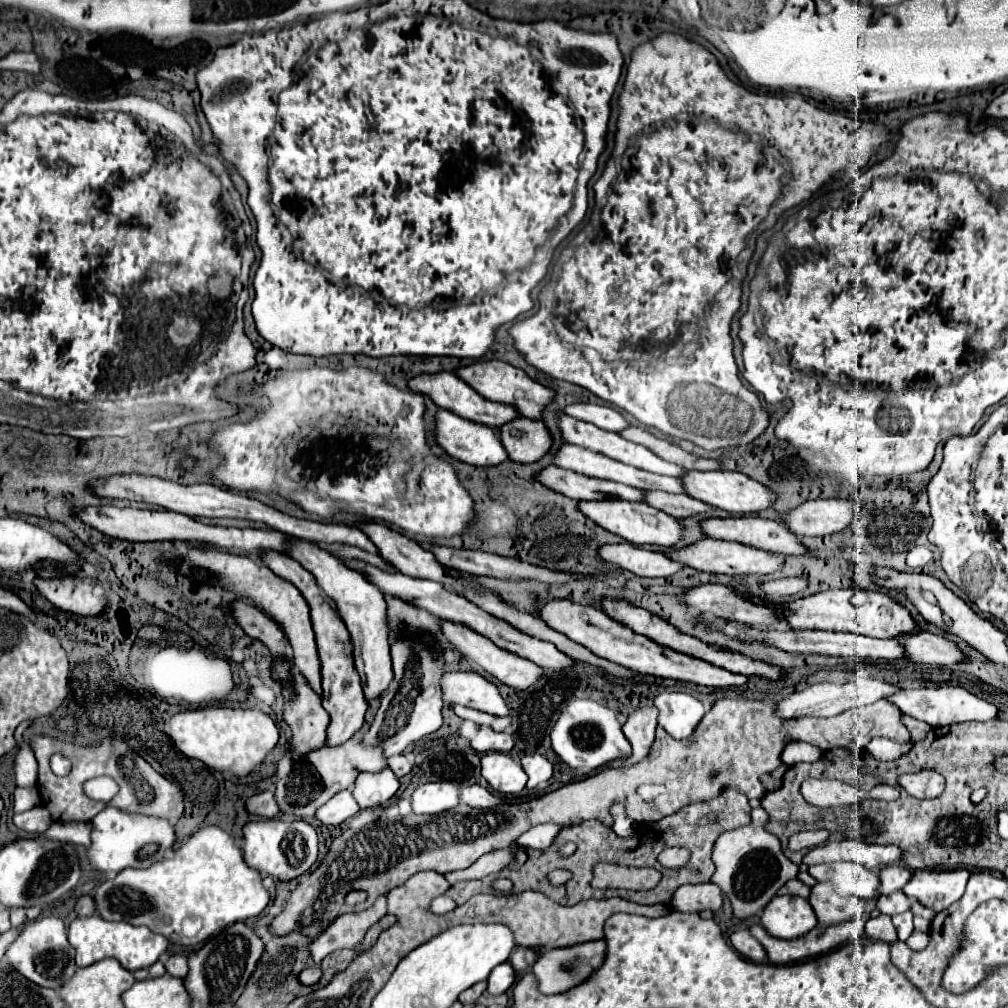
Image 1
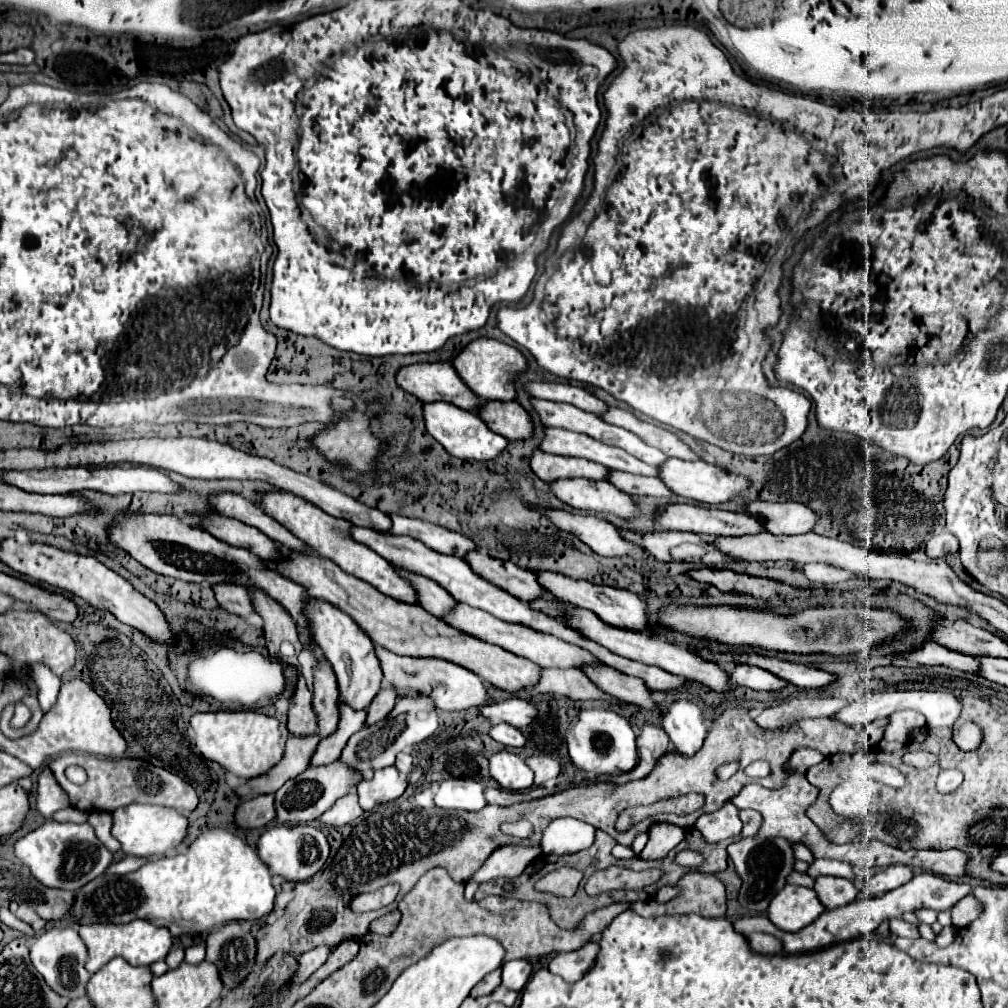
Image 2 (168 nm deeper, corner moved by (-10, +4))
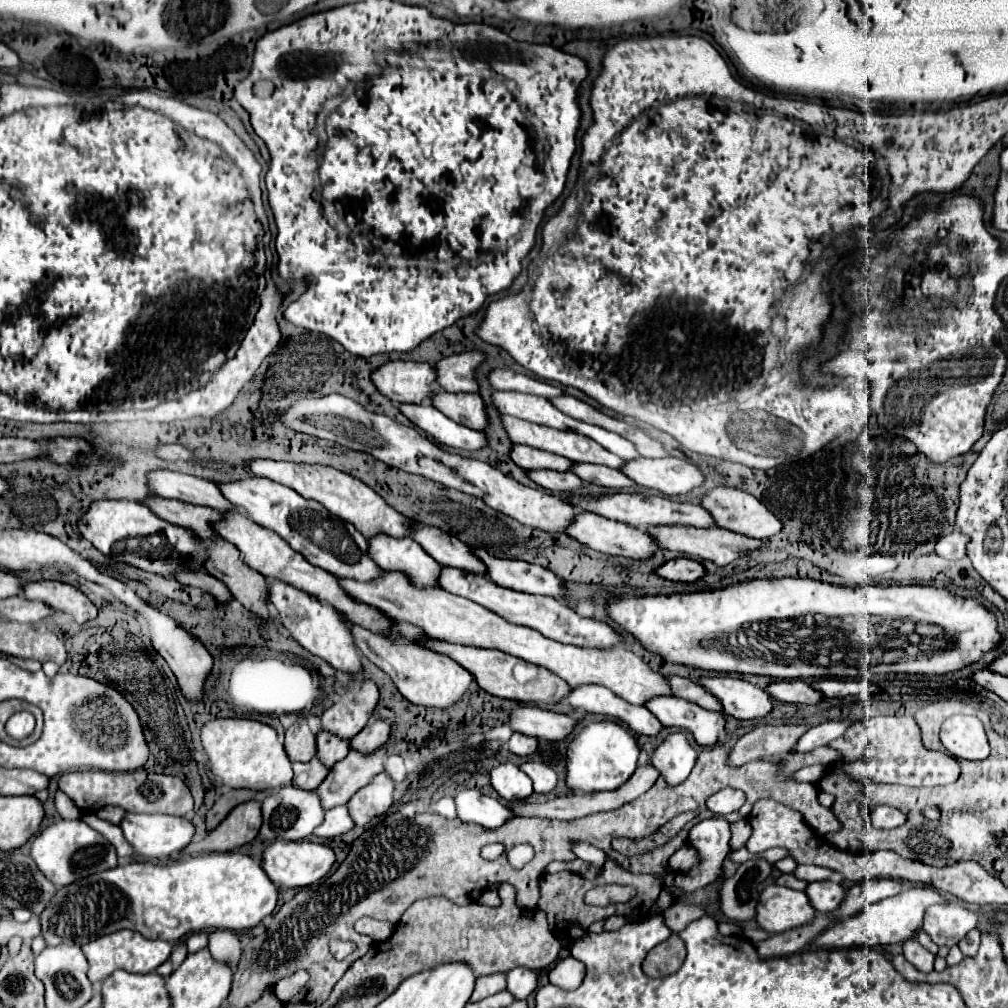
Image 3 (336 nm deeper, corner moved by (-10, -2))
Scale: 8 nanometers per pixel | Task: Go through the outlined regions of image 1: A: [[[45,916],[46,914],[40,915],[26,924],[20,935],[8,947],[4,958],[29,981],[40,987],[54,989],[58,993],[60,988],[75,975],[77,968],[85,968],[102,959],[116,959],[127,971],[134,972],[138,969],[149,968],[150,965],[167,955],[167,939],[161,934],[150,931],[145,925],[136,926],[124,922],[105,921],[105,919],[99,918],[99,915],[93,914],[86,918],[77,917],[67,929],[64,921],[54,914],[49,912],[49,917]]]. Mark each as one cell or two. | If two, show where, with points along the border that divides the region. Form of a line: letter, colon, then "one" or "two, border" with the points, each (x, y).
A: two, border (67, 929), (67, 939), (74, 949), (77, 967)

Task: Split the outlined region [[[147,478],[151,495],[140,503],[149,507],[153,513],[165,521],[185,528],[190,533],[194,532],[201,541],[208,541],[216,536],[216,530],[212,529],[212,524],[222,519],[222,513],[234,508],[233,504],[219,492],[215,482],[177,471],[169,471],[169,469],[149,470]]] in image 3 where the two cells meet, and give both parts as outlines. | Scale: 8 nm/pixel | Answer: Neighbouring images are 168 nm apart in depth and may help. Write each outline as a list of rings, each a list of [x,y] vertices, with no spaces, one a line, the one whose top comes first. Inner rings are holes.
[[[169,469],[149,470],[147,478],[151,495],[178,499],[192,505],[204,505],[221,514],[234,508],[219,492],[215,482]]]
[[[150,495],[140,503],[149,507],[153,513],[165,521],[185,528],[190,533],[194,532],[201,541],[208,541],[216,536],[216,530],[212,529],[212,524],[223,517],[223,514],[216,509],[159,495]]]

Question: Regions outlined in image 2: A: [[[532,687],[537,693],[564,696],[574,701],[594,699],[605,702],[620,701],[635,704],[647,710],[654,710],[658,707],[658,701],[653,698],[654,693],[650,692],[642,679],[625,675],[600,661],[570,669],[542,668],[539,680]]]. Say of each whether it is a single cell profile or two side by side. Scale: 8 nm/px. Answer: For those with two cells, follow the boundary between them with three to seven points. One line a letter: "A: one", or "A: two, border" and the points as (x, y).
A: two, border (577, 668), (596, 685), (615, 700)

